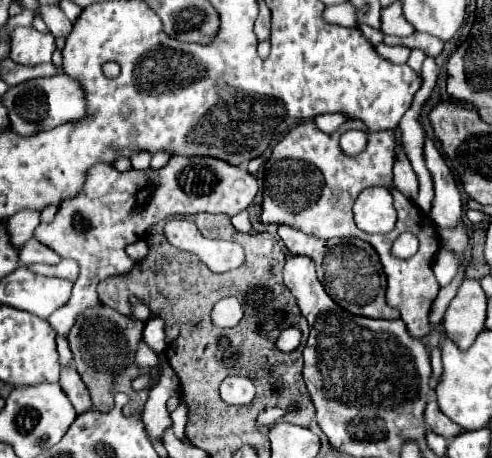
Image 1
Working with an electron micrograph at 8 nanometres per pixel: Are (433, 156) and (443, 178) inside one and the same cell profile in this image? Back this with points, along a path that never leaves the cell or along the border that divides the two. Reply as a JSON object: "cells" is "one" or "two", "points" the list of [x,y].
{"cells":"one","points":[[440,167]]}

